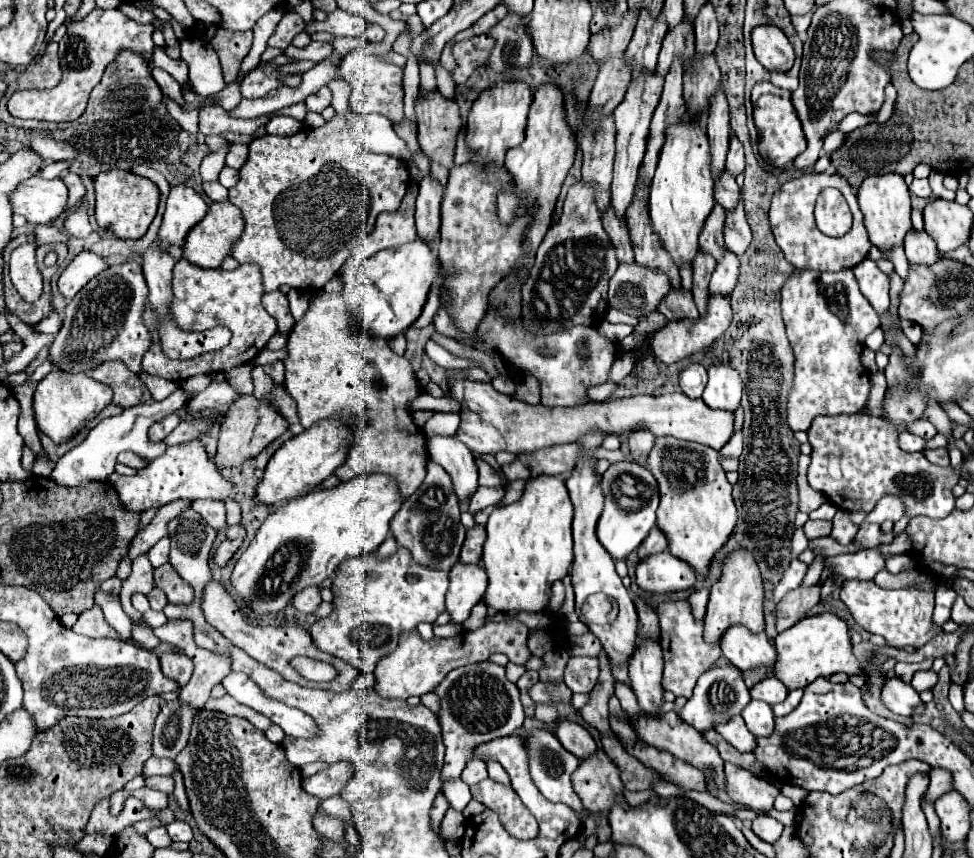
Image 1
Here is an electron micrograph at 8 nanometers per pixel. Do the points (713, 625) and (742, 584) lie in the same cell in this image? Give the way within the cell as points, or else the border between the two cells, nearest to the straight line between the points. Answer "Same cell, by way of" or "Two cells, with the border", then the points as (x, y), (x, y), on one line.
Same cell, by way of (731, 608)

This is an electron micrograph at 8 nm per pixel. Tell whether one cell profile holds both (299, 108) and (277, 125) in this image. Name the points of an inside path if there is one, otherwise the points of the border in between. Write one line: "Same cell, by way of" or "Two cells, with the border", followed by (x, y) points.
Two cells, with the border (271, 116), (290, 116), (294, 119), (298, 119), (298, 121), (303, 122)

